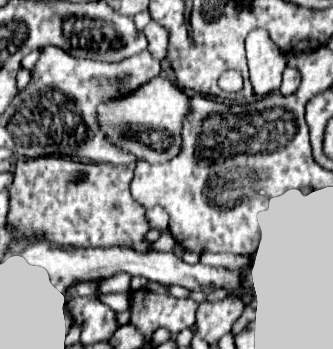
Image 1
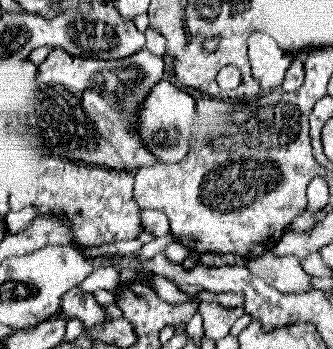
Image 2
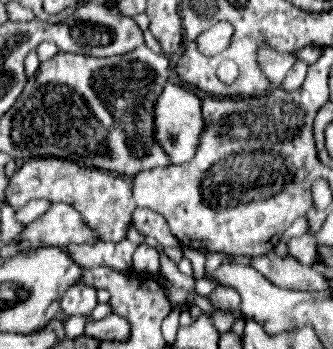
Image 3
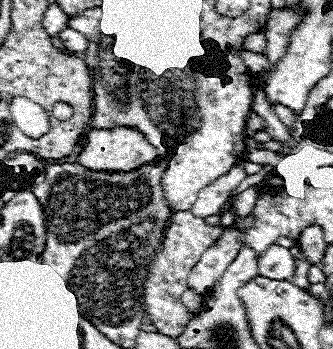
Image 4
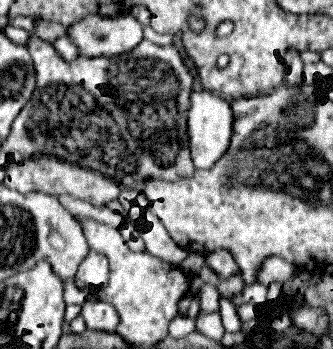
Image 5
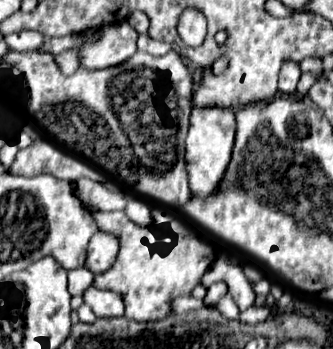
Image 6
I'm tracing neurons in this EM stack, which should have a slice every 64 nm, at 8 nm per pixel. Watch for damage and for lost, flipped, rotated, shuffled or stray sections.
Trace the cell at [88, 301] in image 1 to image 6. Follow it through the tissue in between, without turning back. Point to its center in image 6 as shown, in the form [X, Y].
[103, 250]

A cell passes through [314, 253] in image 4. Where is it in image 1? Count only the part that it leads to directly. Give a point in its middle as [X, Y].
[129, 339]

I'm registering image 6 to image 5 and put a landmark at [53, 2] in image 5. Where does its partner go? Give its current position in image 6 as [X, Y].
[43, 18]

